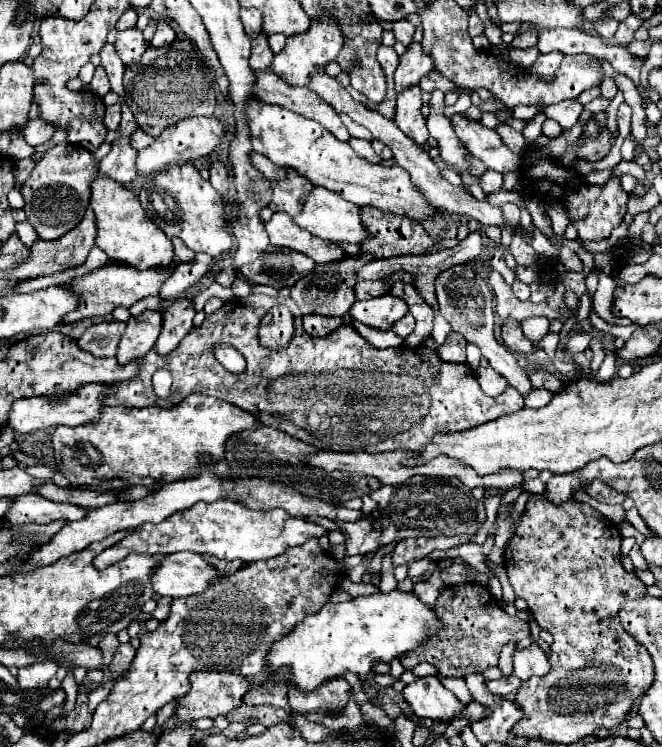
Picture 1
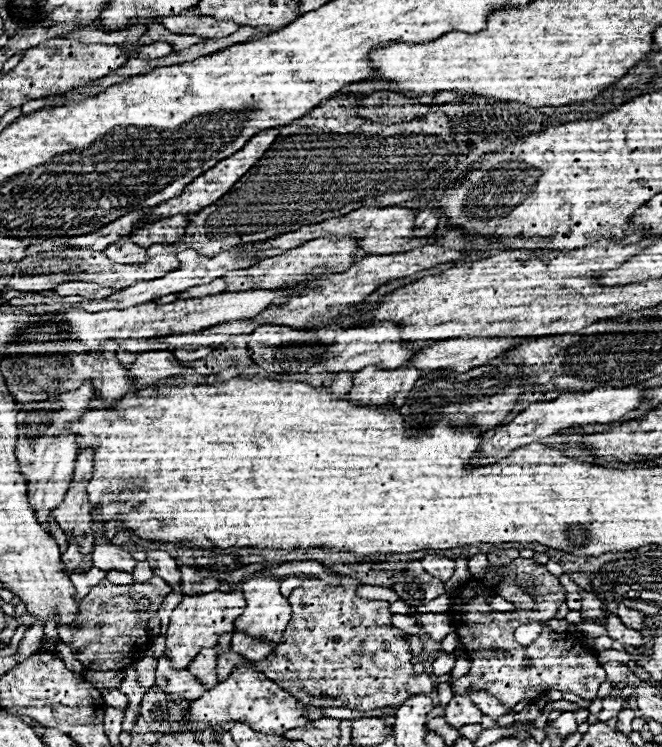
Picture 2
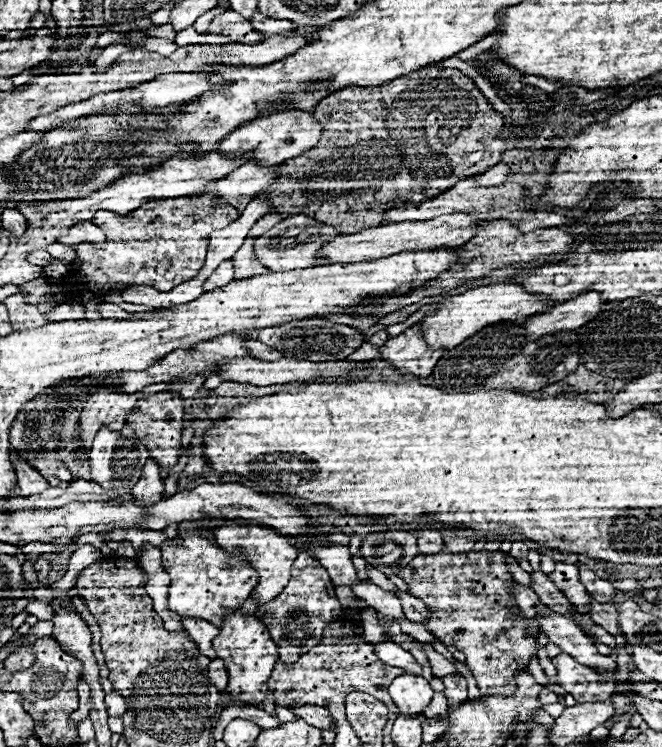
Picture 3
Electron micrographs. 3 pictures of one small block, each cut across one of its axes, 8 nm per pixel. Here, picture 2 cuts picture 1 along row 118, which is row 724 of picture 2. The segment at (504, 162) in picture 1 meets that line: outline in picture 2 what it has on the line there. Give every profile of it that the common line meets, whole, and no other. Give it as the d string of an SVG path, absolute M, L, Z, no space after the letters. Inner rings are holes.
M454 696L450 700L450 704L448 704L446 720L454 728L462 728L466 724L480 724L482 712L480 712L480 708L468 696Z

